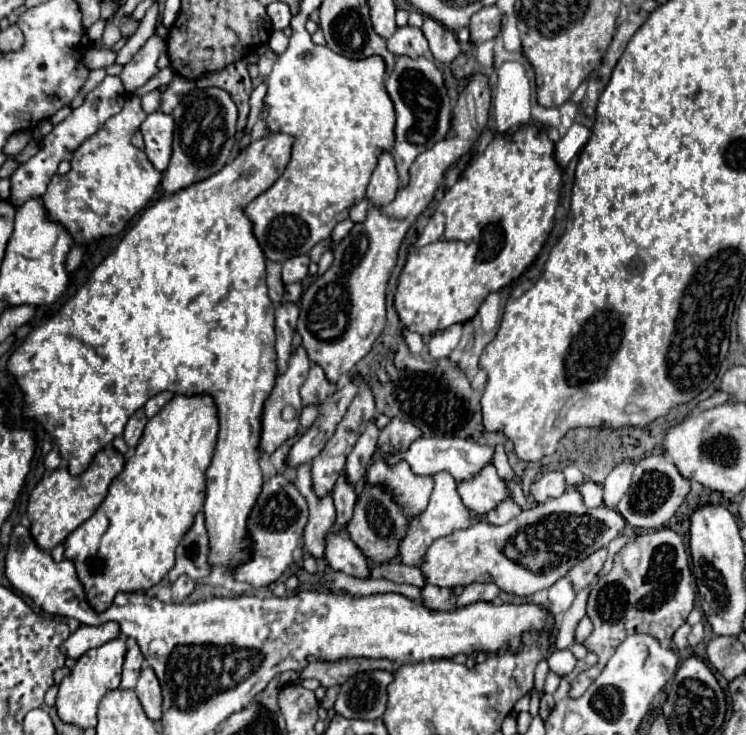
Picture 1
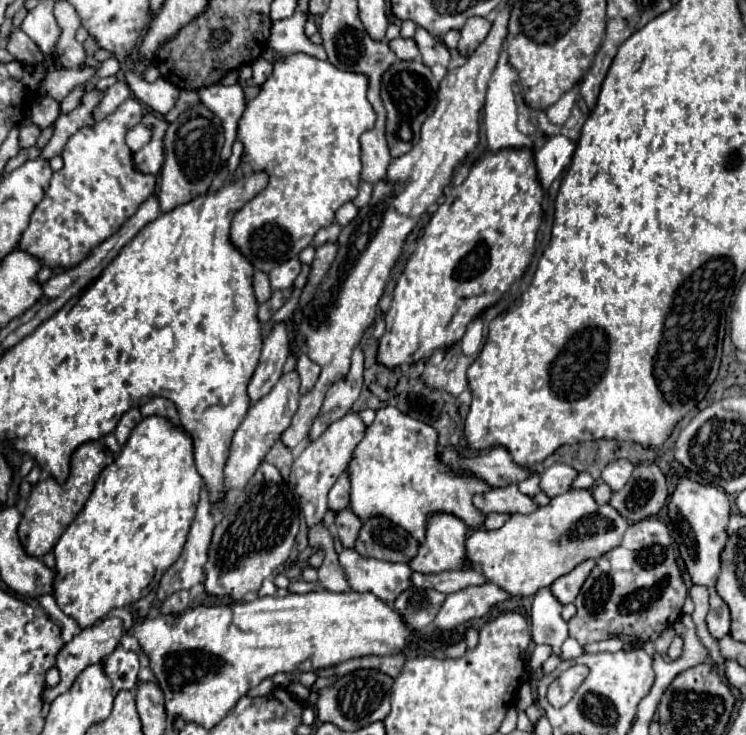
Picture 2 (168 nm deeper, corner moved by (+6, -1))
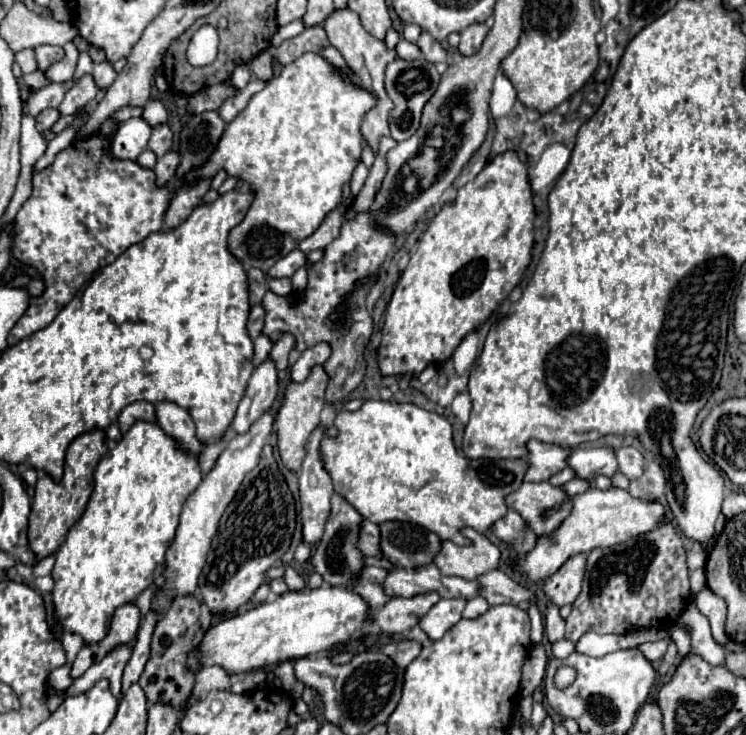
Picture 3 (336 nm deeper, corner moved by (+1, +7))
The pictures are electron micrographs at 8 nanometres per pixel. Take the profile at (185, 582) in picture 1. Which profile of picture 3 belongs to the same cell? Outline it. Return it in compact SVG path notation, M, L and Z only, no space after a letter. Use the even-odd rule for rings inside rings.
M188 594L188 596L176 596L172 606L158 620L152 638L152 656L150 662L146 664L146 670L142 672L142 678L138 680L148 702L166 702L172 706L184 706L186 698L190 696L194 686L194 674L186 670L186 654L194 650L194 638L198 638L200 630L198 614L200 614L200 602L194 594Z

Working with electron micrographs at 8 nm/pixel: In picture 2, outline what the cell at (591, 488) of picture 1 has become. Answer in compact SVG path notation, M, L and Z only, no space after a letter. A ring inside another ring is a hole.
M599 480L599 484L593 488L593 496L599 504L607 504L609 498L613 496L613 490L609 490L609 486L605 486L605 482Z

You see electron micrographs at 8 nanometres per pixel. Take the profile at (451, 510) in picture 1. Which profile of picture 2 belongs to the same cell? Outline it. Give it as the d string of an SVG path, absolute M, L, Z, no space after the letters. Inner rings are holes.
M433 514L427 522L427 538L419 554L409 562L413 572L439 574L445 570L461 570L465 566L467 526L451 514Z

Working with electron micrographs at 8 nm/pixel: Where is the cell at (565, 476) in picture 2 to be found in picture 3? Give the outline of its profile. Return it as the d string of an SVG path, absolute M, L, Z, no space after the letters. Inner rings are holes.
M574 448L566 458L566 464L578 478L584 480L594 480L598 474L612 476L618 470L614 452L610 448Z

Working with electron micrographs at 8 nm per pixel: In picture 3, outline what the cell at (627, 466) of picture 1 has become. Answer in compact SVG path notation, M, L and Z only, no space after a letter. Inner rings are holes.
M622 446L620 450L616 450L616 458L618 458L618 468L620 472L628 478L634 480L642 474L642 466L644 466L644 458L642 454L632 448L632 446Z

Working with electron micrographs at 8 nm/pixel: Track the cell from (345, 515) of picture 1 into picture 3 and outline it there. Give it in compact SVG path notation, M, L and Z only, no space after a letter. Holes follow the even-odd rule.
M362 520L360 530L358 530L358 550L364 556L380 556L378 554L378 524L370 520Z

